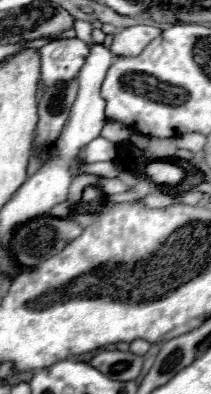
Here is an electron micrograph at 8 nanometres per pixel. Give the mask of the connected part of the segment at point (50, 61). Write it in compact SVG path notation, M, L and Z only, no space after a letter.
M78 38L52 40L46 46L42 46L40 48L42 86L50 88L56 84L72 82L78 76L88 54L90 54L88 44Z

